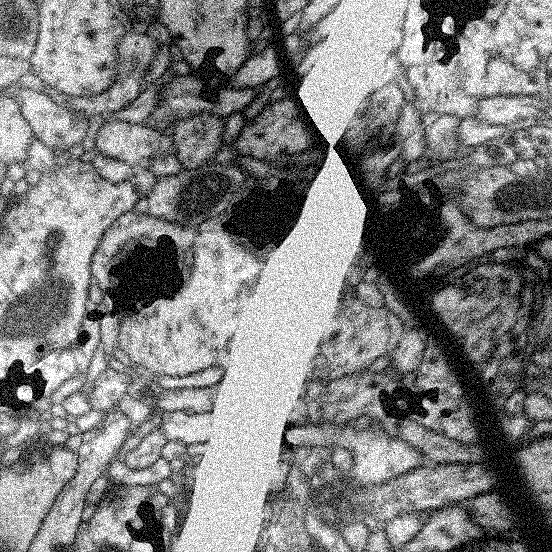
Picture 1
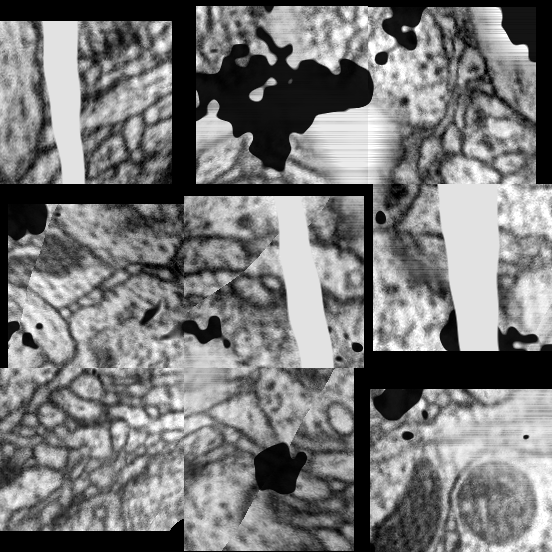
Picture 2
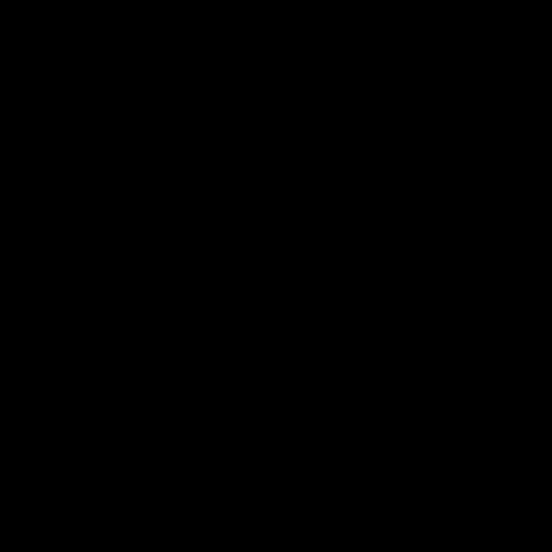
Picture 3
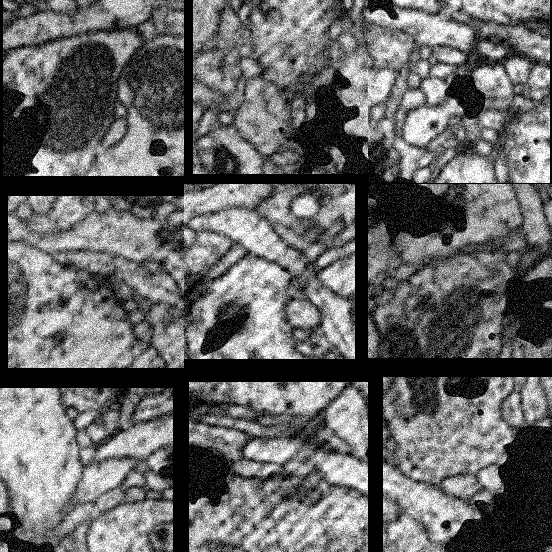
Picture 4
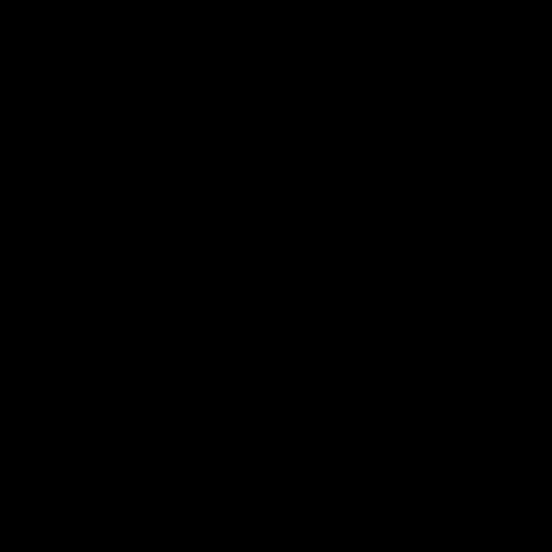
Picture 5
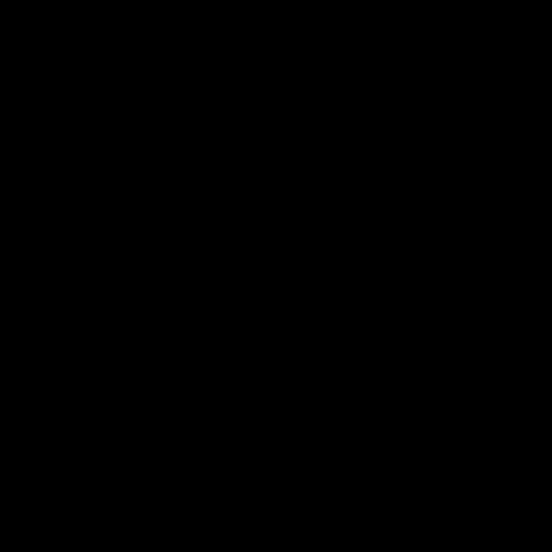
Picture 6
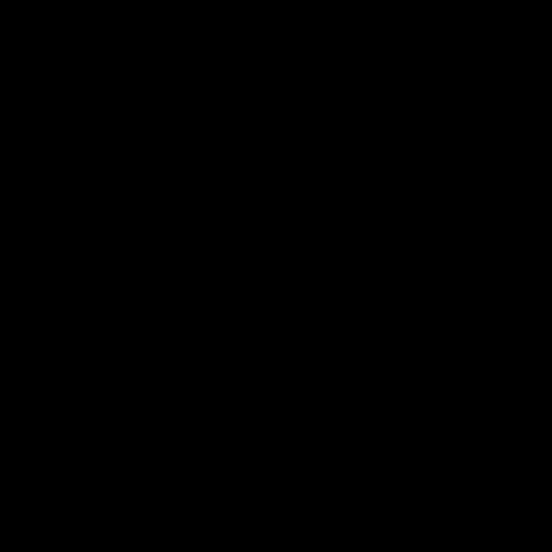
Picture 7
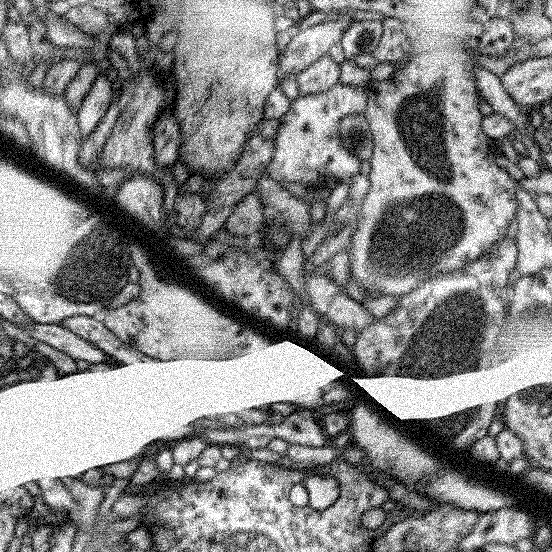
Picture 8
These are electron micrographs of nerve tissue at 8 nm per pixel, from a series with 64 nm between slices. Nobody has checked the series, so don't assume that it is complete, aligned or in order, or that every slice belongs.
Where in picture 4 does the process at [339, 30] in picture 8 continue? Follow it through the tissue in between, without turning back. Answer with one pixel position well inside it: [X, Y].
[101, 477]

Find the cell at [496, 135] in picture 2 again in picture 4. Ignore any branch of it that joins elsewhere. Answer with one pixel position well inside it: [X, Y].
[367, 98]

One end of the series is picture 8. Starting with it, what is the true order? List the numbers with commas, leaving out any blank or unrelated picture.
8, 4, 2, 1

